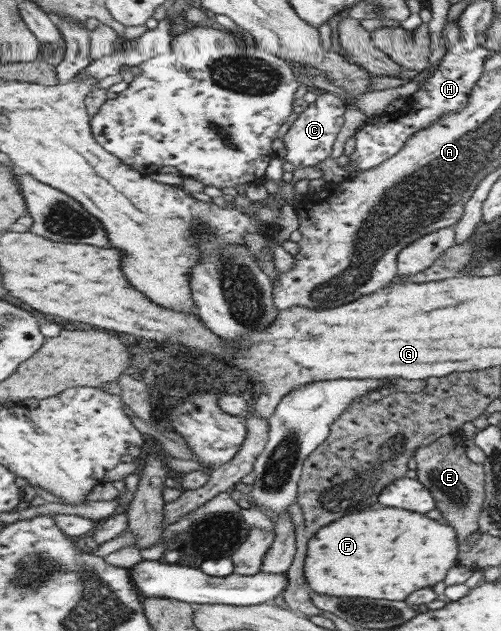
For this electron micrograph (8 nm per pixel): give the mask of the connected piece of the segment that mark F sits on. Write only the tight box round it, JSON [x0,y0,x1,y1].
[304,504,460,600]

